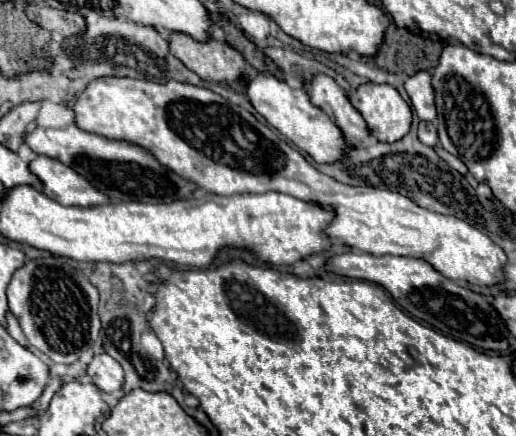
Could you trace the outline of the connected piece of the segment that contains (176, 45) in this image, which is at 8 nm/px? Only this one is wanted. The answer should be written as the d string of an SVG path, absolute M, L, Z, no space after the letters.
M173 31L167 43L169 51L205 81L237 83L237 75L245 75L243 55L213 35L201 43L191 35Z

